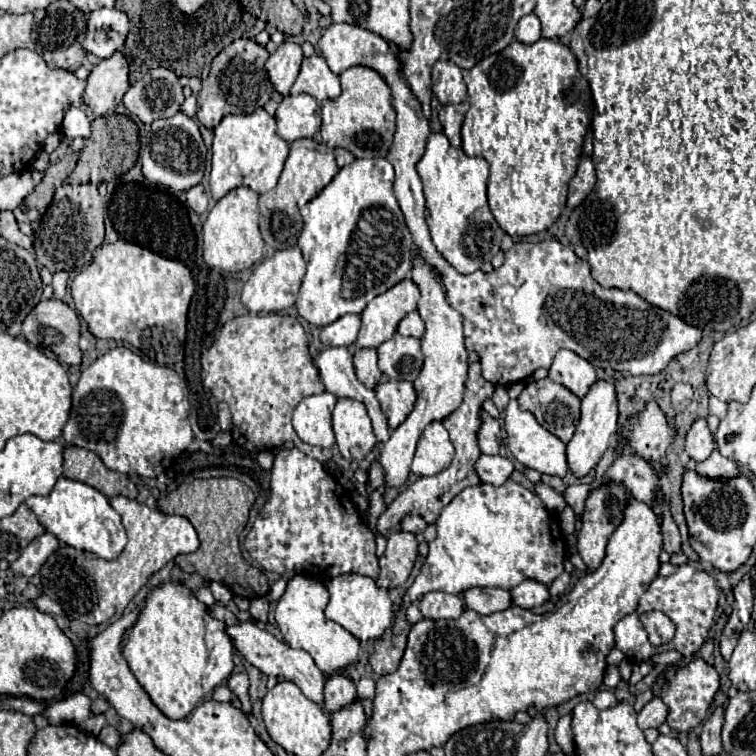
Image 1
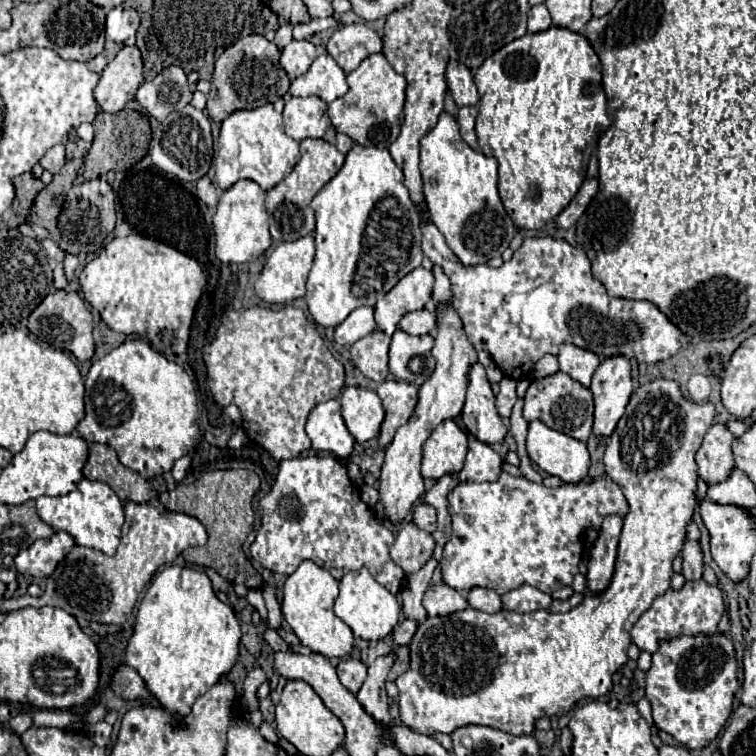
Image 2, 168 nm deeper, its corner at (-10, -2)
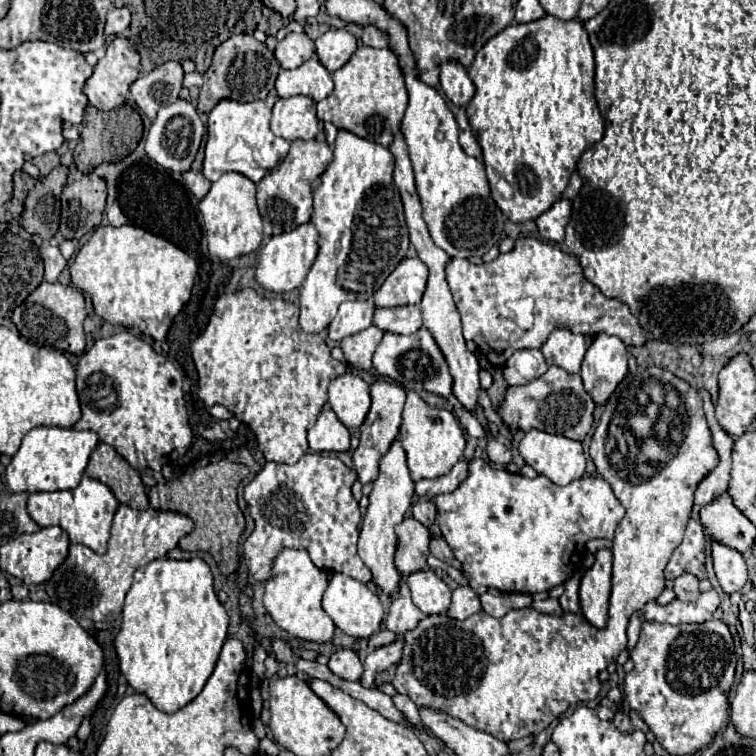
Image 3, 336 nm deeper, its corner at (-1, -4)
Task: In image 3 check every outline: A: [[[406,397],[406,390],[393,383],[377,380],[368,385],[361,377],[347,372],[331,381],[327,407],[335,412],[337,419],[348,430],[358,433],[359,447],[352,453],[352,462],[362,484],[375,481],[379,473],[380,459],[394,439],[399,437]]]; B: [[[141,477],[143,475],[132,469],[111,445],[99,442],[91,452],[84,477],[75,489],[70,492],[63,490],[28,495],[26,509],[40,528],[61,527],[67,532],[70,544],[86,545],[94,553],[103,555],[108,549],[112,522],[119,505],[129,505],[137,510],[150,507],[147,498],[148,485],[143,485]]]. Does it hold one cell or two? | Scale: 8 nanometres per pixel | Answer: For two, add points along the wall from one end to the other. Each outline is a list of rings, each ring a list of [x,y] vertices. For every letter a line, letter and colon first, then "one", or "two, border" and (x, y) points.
A: two, border (370, 385), (370, 406), (357, 431)
B: two, border (84, 477), (90, 476), (100, 480), (120, 503)

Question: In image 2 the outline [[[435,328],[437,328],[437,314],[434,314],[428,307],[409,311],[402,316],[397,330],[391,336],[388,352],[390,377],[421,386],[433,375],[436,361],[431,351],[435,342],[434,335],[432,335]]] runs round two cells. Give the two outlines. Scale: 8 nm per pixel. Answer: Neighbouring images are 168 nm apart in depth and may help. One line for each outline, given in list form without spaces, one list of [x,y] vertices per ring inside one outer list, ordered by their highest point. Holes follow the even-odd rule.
[[[425,307],[405,313],[398,322],[397,330],[404,331],[408,335],[420,336],[434,333],[435,328],[437,328],[437,314]]]
[[[396,330],[388,352],[390,377],[421,386],[433,375],[436,361],[431,353],[434,335],[420,336]]]

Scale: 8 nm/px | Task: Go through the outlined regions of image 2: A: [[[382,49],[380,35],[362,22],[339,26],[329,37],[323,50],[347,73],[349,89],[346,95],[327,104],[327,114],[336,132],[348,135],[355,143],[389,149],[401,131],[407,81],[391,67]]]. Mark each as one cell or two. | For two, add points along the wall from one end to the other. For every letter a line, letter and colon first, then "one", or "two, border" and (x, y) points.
A: two, border (381, 52), (373, 52), (347, 74)

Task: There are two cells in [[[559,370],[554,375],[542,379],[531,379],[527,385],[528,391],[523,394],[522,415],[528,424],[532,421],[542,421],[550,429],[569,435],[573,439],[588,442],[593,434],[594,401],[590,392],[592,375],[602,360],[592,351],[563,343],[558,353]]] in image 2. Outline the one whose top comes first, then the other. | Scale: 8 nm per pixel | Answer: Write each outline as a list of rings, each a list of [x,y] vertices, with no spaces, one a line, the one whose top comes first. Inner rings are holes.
[[[563,343],[558,353],[559,370],[570,375],[574,381],[590,387],[592,375],[602,360],[592,351],[574,346],[572,343]]]
[[[558,370],[554,375],[548,375],[542,379],[531,379],[528,381],[528,391],[523,394],[522,415],[528,424],[532,421],[542,421],[550,429],[569,435],[573,439],[588,442],[593,434],[594,401],[590,388],[584,387],[582,383],[574,381],[570,375]]]

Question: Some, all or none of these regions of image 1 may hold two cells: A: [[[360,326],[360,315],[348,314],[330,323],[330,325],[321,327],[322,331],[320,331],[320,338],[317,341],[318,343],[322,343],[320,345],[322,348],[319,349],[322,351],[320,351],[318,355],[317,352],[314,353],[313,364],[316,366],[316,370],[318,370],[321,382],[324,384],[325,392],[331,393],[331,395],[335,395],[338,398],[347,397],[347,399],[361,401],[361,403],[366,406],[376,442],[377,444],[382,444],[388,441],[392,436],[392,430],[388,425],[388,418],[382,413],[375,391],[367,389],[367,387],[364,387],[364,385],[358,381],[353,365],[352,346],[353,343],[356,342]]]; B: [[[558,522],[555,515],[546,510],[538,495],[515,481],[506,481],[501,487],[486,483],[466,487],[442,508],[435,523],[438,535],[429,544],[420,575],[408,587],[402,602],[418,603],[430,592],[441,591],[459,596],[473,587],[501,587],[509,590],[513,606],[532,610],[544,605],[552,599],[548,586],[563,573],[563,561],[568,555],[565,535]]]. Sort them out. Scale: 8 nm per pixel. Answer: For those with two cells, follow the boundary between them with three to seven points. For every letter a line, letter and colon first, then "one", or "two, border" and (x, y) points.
A: two, border (322, 347), (345, 346), (351, 348)
B: two, border (547, 586), (538, 580), (525, 578), (509, 590)

